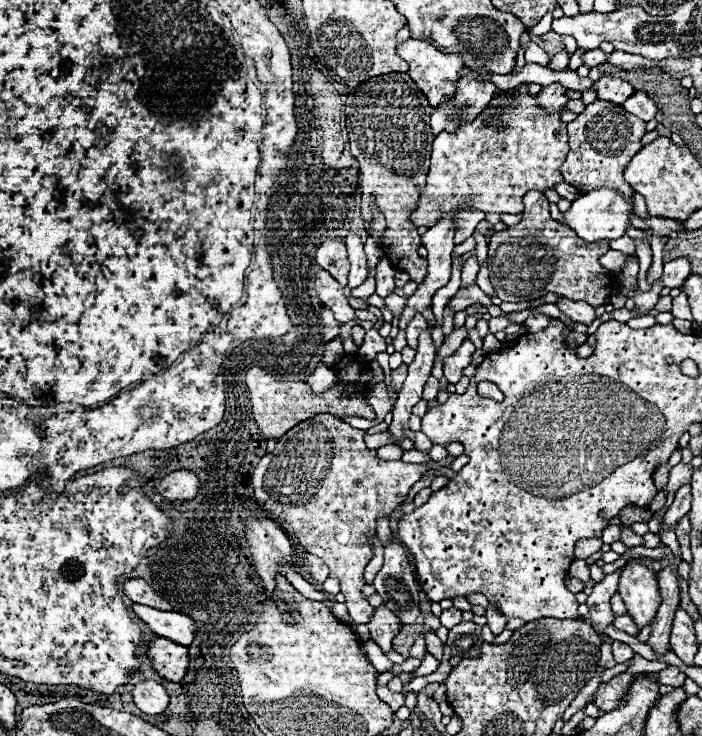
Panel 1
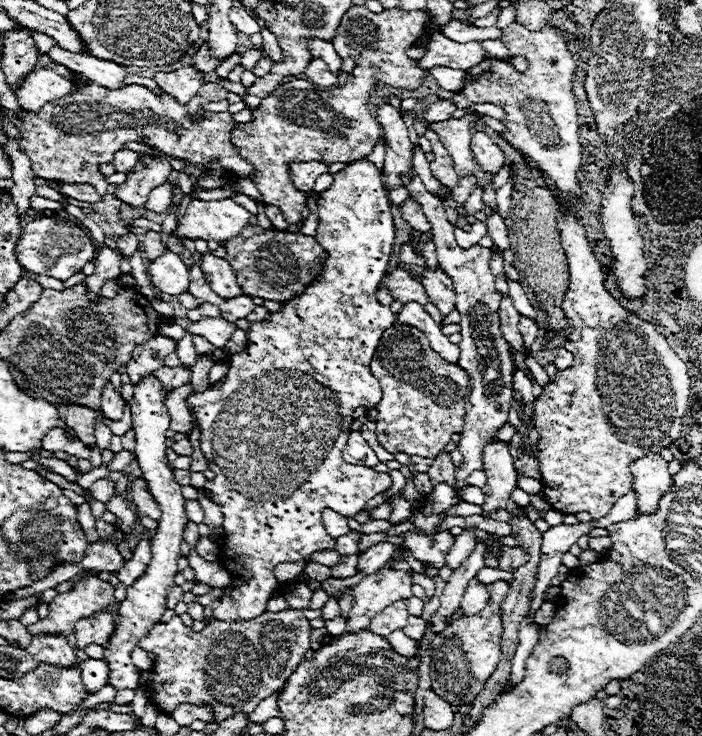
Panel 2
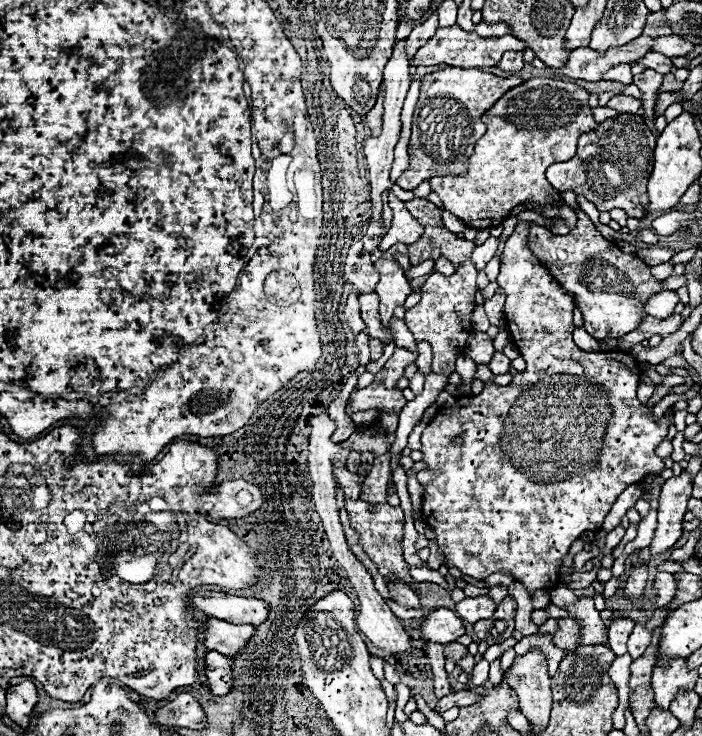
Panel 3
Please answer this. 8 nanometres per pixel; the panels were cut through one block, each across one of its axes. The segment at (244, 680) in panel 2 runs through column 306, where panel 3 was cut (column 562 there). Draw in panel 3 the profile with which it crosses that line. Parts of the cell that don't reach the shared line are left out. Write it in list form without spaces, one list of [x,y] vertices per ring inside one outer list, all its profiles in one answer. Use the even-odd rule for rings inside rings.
[[[572,616],[564,618],[564,620],[558,620],[560,628],[558,632],[554,632],[554,644],[558,648],[562,648],[566,654],[576,650],[578,648],[578,638],[580,638],[580,626],[576,624],[576,620]]]

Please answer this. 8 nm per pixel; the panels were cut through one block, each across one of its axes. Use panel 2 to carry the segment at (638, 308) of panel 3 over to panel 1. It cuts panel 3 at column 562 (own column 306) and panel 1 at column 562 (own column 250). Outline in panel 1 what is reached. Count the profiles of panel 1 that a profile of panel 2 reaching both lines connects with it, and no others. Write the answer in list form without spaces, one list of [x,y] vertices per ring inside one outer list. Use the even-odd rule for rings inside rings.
[[[528,192],[524,196],[524,214],[522,220],[514,226],[506,226],[502,232],[494,232],[492,242],[488,246],[488,270],[490,280],[496,290],[496,296],[502,302],[528,302],[546,296],[548,292],[554,292],[562,298],[570,300],[586,300],[590,306],[606,306],[608,298],[614,294],[614,274],[600,266],[600,256],[610,250],[608,240],[598,242],[586,242],[576,232],[572,232],[568,226],[556,222],[550,216],[548,198],[542,192]]]

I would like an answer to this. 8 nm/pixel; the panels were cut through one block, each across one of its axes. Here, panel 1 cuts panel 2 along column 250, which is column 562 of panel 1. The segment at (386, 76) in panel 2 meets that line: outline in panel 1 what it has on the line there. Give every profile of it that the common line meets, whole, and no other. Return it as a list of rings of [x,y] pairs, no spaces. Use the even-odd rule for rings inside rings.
[[[522,84],[520,88],[510,88],[504,92],[504,96],[494,96],[492,102],[482,110],[482,114],[476,116],[476,120],[462,124],[458,128],[458,134],[442,132],[436,136],[432,164],[428,170],[428,184],[410,220],[416,222],[418,226],[432,226],[444,214],[452,214],[466,204],[482,212],[522,214],[524,212],[522,198],[526,192],[554,190],[554,186],[562,182],[560,166],[564,164],[566,156],[568,156],[568,134],[566,124],[560,120],[560,112],[546,114],[536,102],[536,96],[528,94],[528,84]]]

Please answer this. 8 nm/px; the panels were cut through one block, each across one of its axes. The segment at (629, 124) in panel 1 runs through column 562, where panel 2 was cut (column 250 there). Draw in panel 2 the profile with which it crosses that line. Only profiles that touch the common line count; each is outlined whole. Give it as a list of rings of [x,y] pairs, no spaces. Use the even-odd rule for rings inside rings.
[[[90,82],[88,86],[78,86],[76,94],[64,96],[56,102],[46,104],[38,114],[22,110],[24,120],[18,120],[10,110],[4,110],[4,112],[18,126],[18,130],[22,134],[22,148],[28,152],[28,156],[32,160],[32,170],[38,178],[62,180],[68,184],[86,182],[86,184],[92,184],[100,196],[106,194],[108,182],[100,172],[96,172],[96,164],[112,162],[114,152],[120,150],[126,142],[140,142],[140,144],[152,146],[170,158],[180,158],[180,160],[188,160],[194,164],[202,164],[208,170],[224,170],[230,178],[250,178],[254,174],[254,166],[250,166],[238,154],[238,148],[230,142],[230,134],[238,126],[238,122],[234,122],[232,114],[198,110],[200,122],[194,124],[192,116],[188,116],[186,104],[180,104],[174,96],[170,96],[166,92],[156,94],[154,90],[150,90],[146,86],[138,86],[138,84],[126,86],[122,90],[110,90],[110,88]]]

